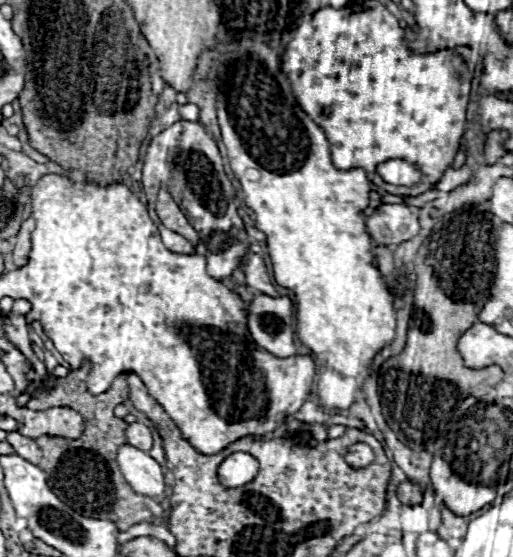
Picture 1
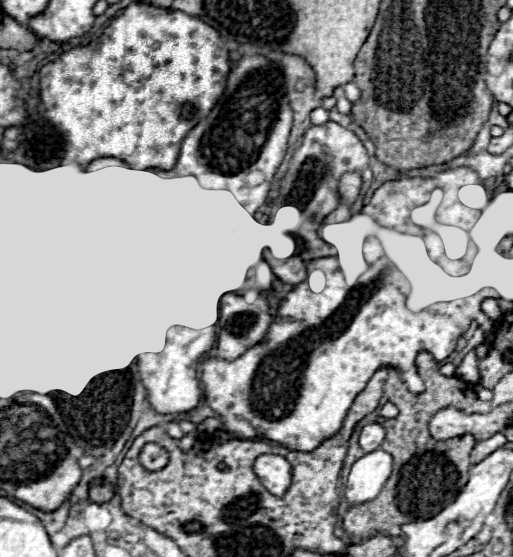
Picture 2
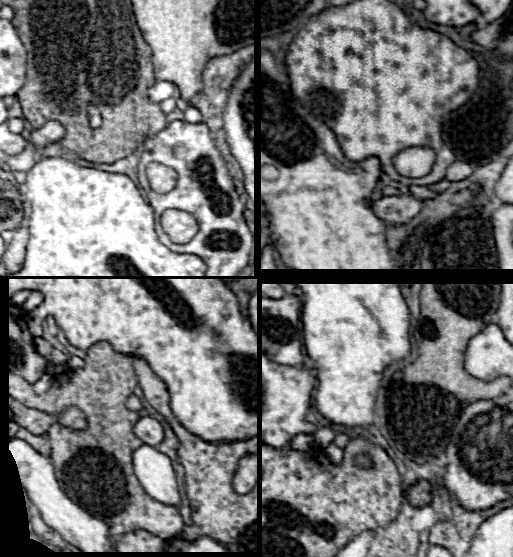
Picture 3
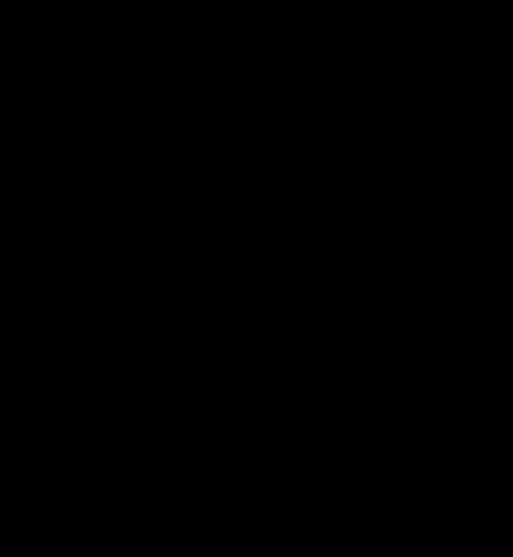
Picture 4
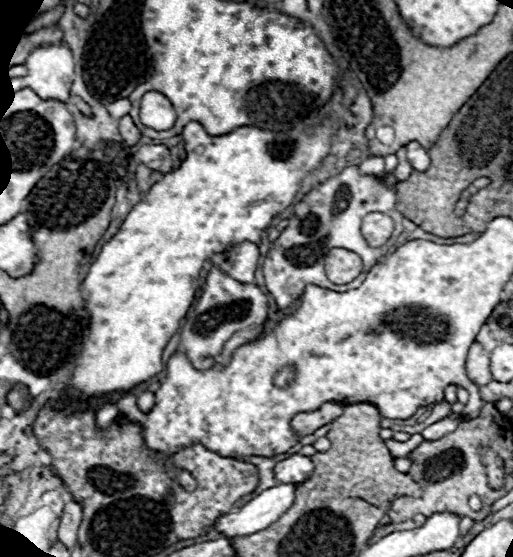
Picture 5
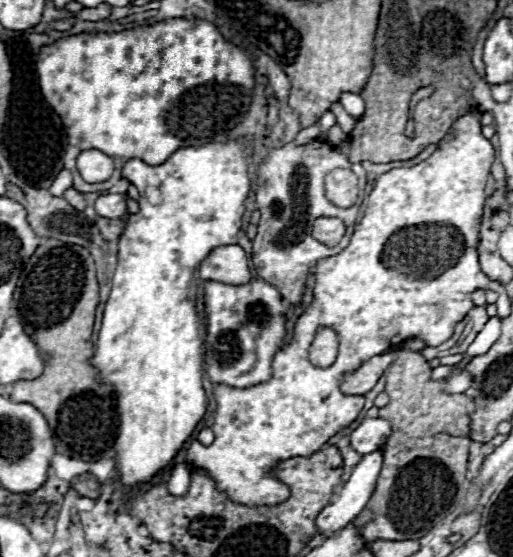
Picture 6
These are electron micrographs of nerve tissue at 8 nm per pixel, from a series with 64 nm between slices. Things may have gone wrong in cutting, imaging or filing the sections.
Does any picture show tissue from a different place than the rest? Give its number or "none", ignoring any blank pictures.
none

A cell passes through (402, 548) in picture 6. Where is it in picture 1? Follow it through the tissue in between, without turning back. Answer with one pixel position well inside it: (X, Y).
(149, 552)

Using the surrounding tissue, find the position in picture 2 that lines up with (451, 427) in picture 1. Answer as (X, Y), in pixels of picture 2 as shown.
(61, 427)

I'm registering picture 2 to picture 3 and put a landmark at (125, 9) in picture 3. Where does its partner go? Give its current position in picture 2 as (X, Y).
(384, 12)

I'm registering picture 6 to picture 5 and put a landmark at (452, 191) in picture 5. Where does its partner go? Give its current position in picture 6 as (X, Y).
(397, 117)

